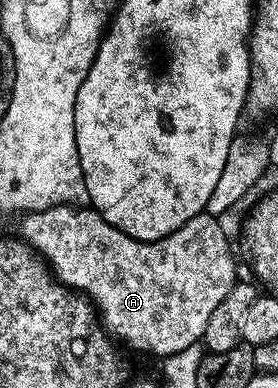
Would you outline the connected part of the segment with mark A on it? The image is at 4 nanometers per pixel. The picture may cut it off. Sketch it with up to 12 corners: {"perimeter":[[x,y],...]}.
{"perimeter":[[89,206],[20,239],[158,358],[198,343],[239,280],[222,221],[131,238]]}

